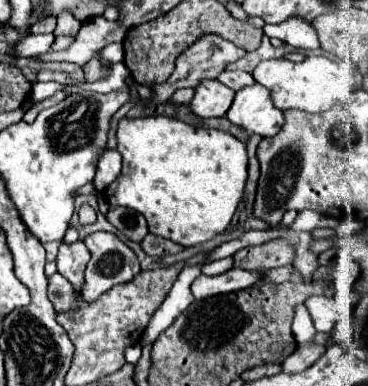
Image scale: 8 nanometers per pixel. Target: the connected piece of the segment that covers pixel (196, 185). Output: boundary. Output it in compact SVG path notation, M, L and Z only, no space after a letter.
M169 116L121 118L117 126L117 152L123 156L123 170L115 180L109 204L141 212L151 234L173 240L181 246L197 246L229 226L247 182L247 148L229 132L195 128Z

